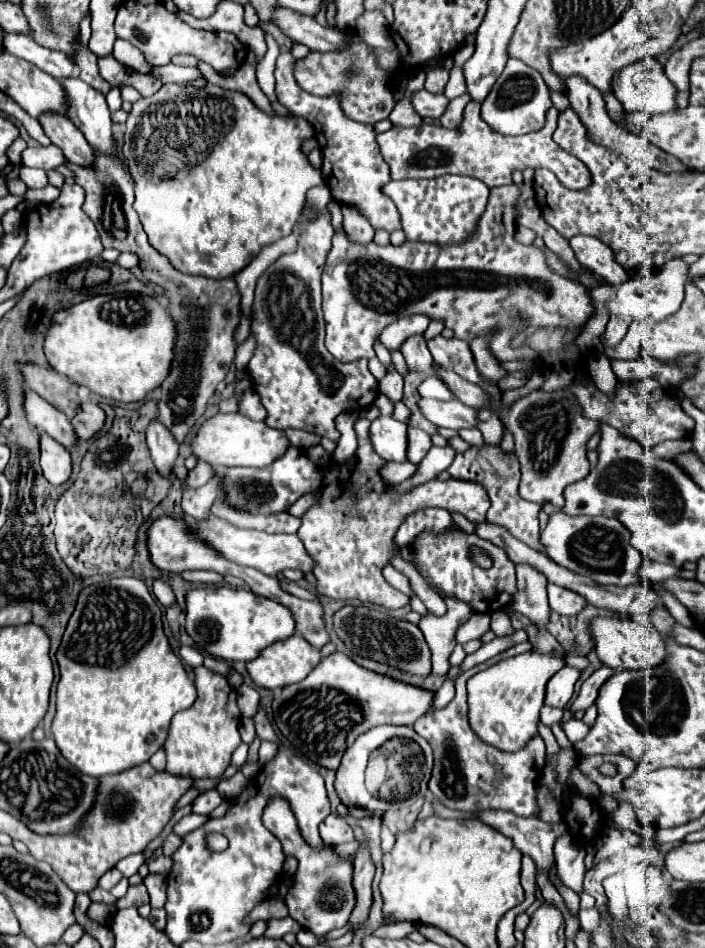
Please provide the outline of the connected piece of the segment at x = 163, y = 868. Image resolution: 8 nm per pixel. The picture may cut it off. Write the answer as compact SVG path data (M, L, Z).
M159 855L151 859L147 865L149 865L149 875L167 875L167 871L171 869L171 857Z

